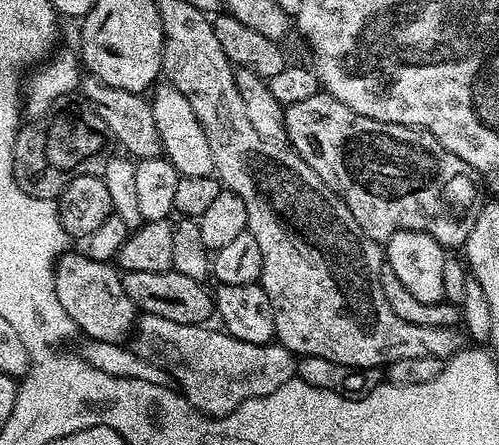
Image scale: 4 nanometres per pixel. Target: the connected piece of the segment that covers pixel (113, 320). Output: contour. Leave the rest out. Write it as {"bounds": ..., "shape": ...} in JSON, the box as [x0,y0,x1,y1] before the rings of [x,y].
{"bounds":[52,251,138,342],"shape":[[[65,251],[56,260],[56,267],[52,271],[52,282],[54,291],[58,295],[60,312],[65,313],[77,330],[81,329],[85,333],[84,337],[93,341],[123,342],[124,336],[131,334],[135,330],[138,320],[138,310],[130,296],[126,295],[124,279],[121,270],[115,264],[90,259],[87,252],[72,253]]]}

